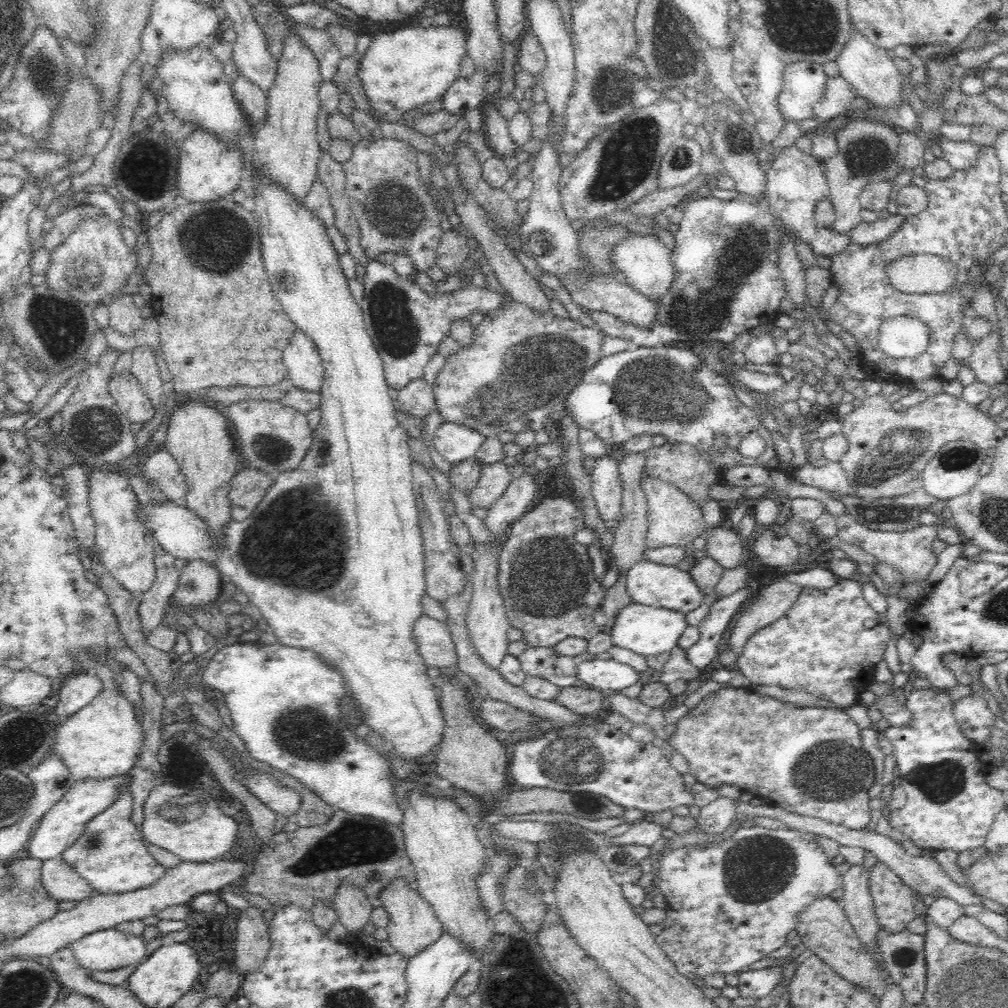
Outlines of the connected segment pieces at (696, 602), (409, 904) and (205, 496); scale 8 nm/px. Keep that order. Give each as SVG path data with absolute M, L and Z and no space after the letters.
M646 560L637 562L627 572L625 589L635 606L664 607L682 614L696 610L704 600L704 594L700 592L689 571Z
M395 878L390 881L380 894L379 902L389 916L386 930L390 944L396 949L396 952L404 955L408 960L439 939L443 928L434 914L434 909L406 880Z
M188 397L185 401L178 402L174 412L170 414L165 446L185 477L185 506L206 522L210 533L217 535L232 520L229 489L241 460L240 455L232 451L234 444L228 431L228 420L214 405Z

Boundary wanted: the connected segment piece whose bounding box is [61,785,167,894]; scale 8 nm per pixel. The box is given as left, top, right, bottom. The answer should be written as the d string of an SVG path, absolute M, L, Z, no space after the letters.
M126 785L120 792L117 801L114 801L106 810L88 822L84 834L66 849L61 857L90 885L90 888L99 894L122 894L140 890L156 882L164 876L167 868L154 860L145 846L143 833L132 821L132 793L130 785Z

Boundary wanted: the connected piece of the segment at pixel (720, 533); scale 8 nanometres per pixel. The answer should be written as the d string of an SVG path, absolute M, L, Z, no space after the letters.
M717 526L709 534L705 549L707 555L723 569L734 568L742 562L744 546L733 529Z

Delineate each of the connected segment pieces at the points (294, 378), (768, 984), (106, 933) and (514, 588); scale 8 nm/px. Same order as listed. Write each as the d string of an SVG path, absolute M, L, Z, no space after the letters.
M294 331L284 350L283 363L293 387L319 392L325 377L324 365L314 342L304 331Z
M782 966L764 968L764 970L744 970L738 974L739 983L737 985L742 998L761 999L768 996L772 989L784 979Z
M115 928L97 930L70 945L76 960L90 971L108 972L136 965L144 956L147 941Z
M548 494L505 533L499 552L497 581L509 625L522 630L522 640L527 646L553 647L570 637L589 641L601 632L601 627L596 626L593 621L593 612L596 607L603 604L606 588L593 573L593 562L586 547L580 546L574 540L576 533L584 527L582 513L575 503L560 494Z

